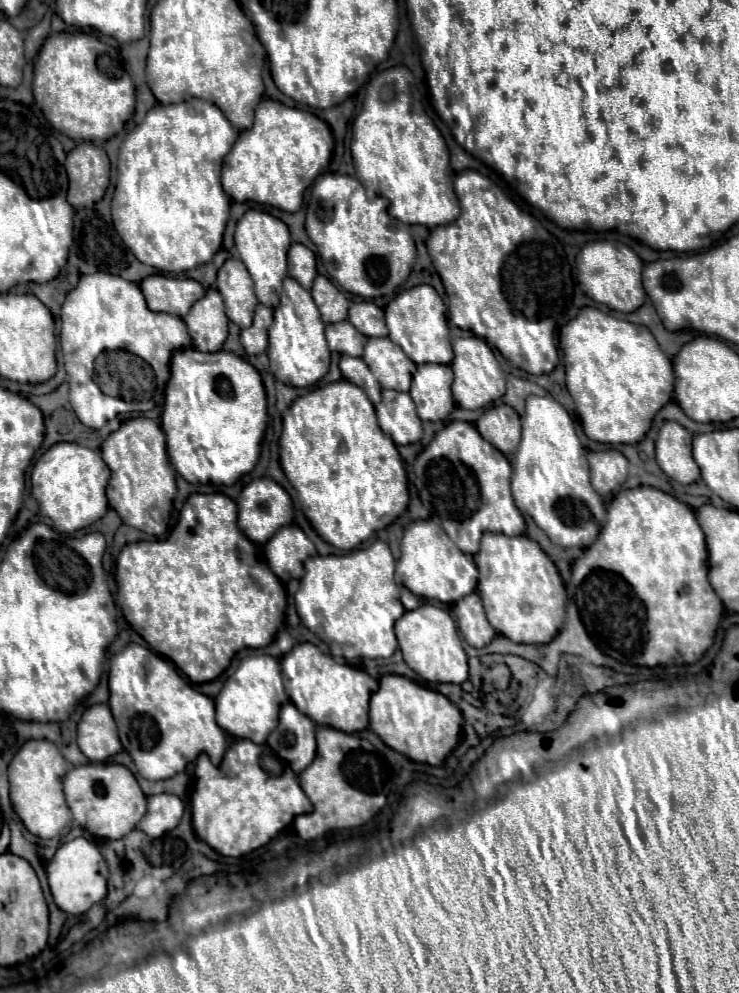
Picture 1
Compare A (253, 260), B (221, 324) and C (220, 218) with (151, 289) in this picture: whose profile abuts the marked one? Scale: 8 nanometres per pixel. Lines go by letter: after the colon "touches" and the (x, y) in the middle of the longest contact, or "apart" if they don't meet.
A: apart
B: touches (195, 302)
C: touches (171, 274)

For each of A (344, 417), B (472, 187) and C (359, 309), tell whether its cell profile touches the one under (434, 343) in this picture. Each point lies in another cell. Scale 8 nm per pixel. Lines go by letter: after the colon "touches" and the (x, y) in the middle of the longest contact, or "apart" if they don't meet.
A: apart
B: touches (446, 317)
C: touches (385, 321)

